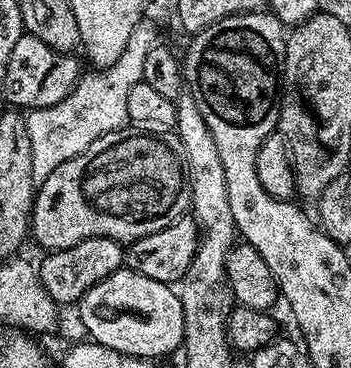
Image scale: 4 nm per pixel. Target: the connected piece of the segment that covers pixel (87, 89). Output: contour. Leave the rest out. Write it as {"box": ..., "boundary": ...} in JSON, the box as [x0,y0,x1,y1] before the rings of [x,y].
{"box":[24,16,159,183],"boundary":[[[146,16],[139,24],[135,24],[135,32],[131,32],[131,40],[127,40],[127,48],[123,48],[123,56],[119,56],[115,64],[94,69],[94,74],[82,73],[73,91],[59,100],[59,104],[51,104],[51,108],[31,110],[24,115],[27,132],[31,136],[31,172],[34,183],[47,180],[47,176],[51,176],[59,164],[91,148],[99,136],[126,129],[129,122],[127,96],[135,84],[143,81],[143,64],[151,48],[159,45],[157,26],[151,18]]]}

